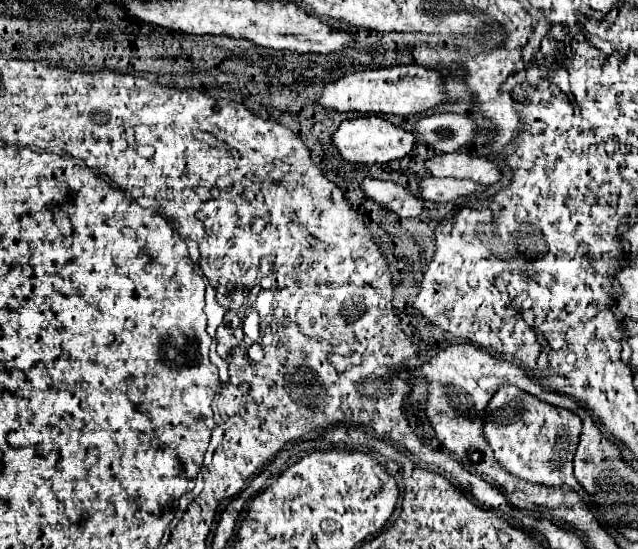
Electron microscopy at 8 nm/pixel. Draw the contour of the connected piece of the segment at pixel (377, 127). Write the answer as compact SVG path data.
M371 115L371 117L359 117L359 119L345 119L339 125L339 129L331 135L331 141L345 161L373 165L373 163L387 163L387 161L405 157L411 151L415 137L411 131L399 129L393 123L385 121L383 117Z

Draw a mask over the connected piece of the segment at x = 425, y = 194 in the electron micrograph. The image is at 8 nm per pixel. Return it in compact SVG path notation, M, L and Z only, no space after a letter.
M425 177L419 183L421 199L425 201L437 201L437 203L447 203L453 201L461 195L481 191L483 185L473 183L473 181L463 181L463 179L437 179L437 177Z

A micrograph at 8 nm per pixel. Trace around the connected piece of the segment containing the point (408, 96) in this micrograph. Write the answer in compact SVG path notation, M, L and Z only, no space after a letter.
M395 65L385 69L363 69L351 75L345 75L333 83L327 83L321 91L317 105L333 111L355 111L363 115L383 115L393 113L401 117L413 117L421 111L433 109L439 103L447 101L447 95L441 87L439 73L419 65Z

